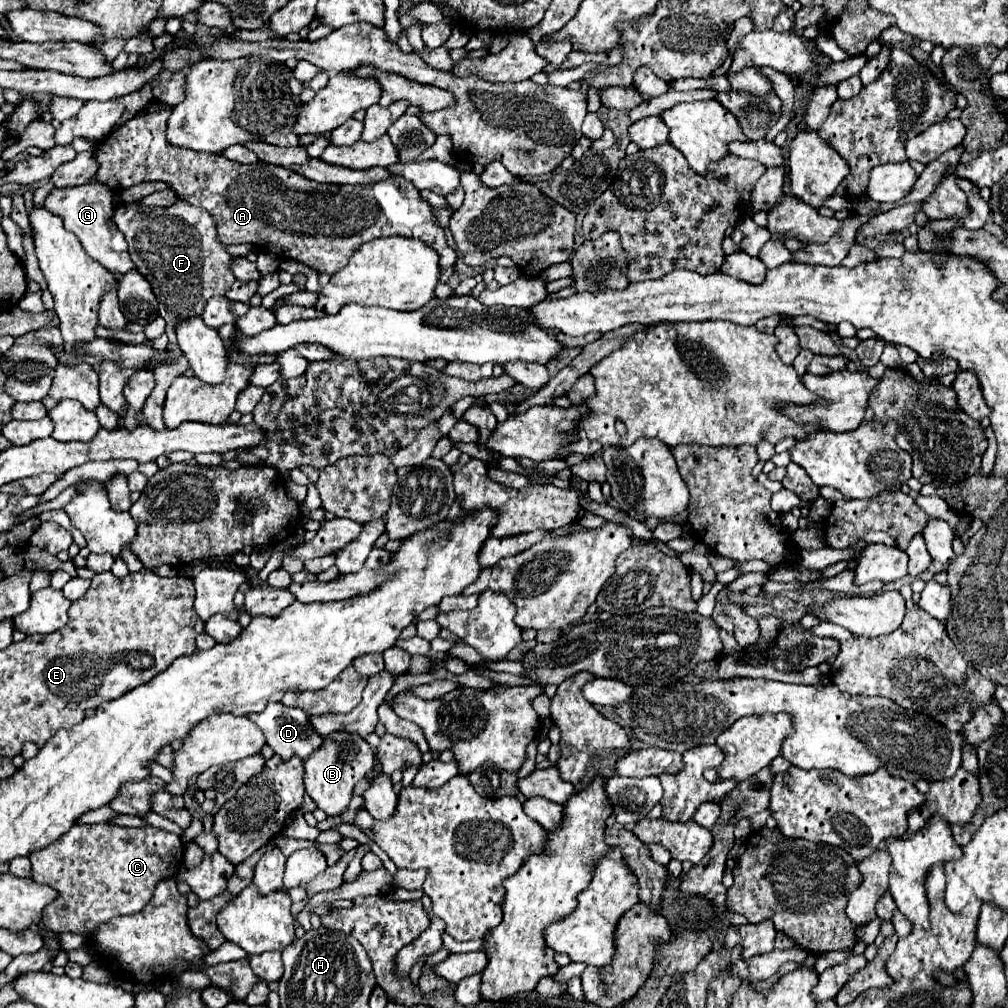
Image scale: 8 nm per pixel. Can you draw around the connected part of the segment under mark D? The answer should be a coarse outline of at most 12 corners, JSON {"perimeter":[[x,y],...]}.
{"perimeter":[[283,703],[251,713],[283,761],[325,743],[307,713]]}

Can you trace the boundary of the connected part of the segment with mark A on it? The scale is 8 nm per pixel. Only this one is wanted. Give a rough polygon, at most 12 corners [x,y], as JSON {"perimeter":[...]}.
{"perimeter":[[151,101],[97,143],[111,189],[165,181],[225,245],[327,275],[391,235],[457,255],[391,179],[317,183],[167,141]]}

